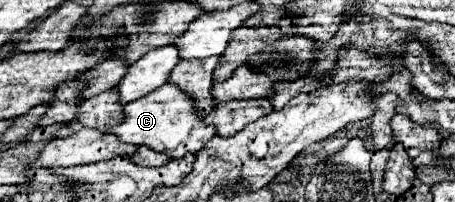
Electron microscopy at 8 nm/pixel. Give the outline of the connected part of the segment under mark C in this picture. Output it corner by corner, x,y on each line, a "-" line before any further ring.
165,84
149,92
149,96
125,104
125,120
109,132
119,136
123,142
147,144
149,148
155,148
169,158
183,158
187,152
197,152
199,148
203,148
217,134
217,128
213,124
203,122
203,116
199,114
195,104
197,102
191,94
181,92
175,84

